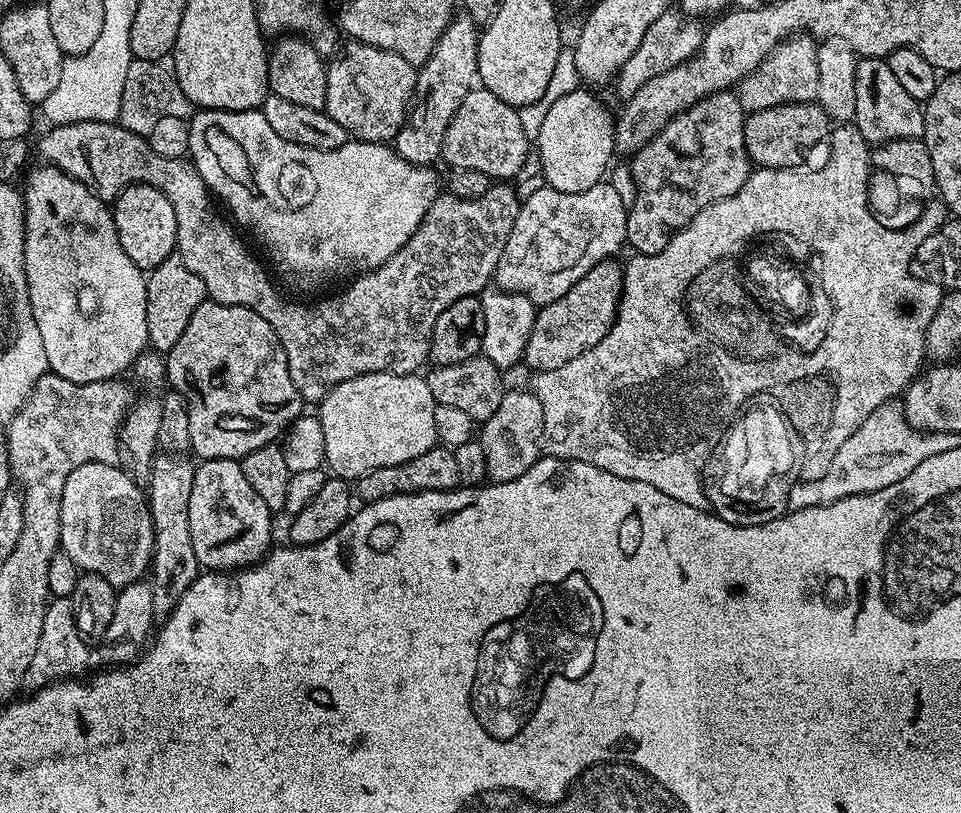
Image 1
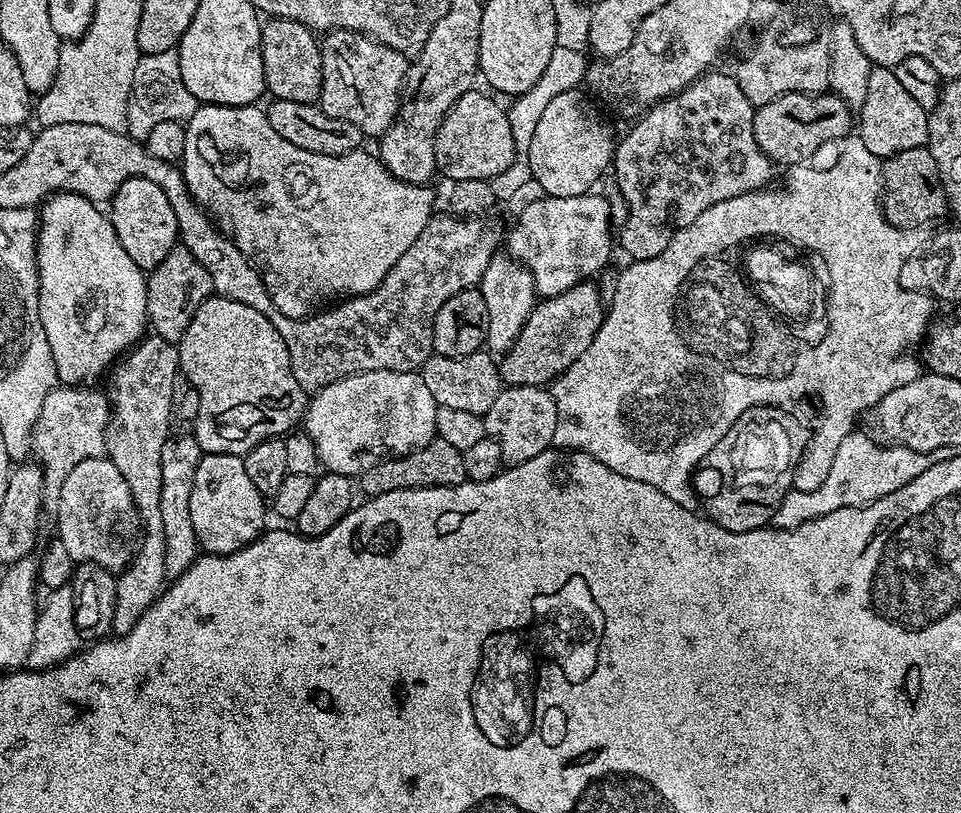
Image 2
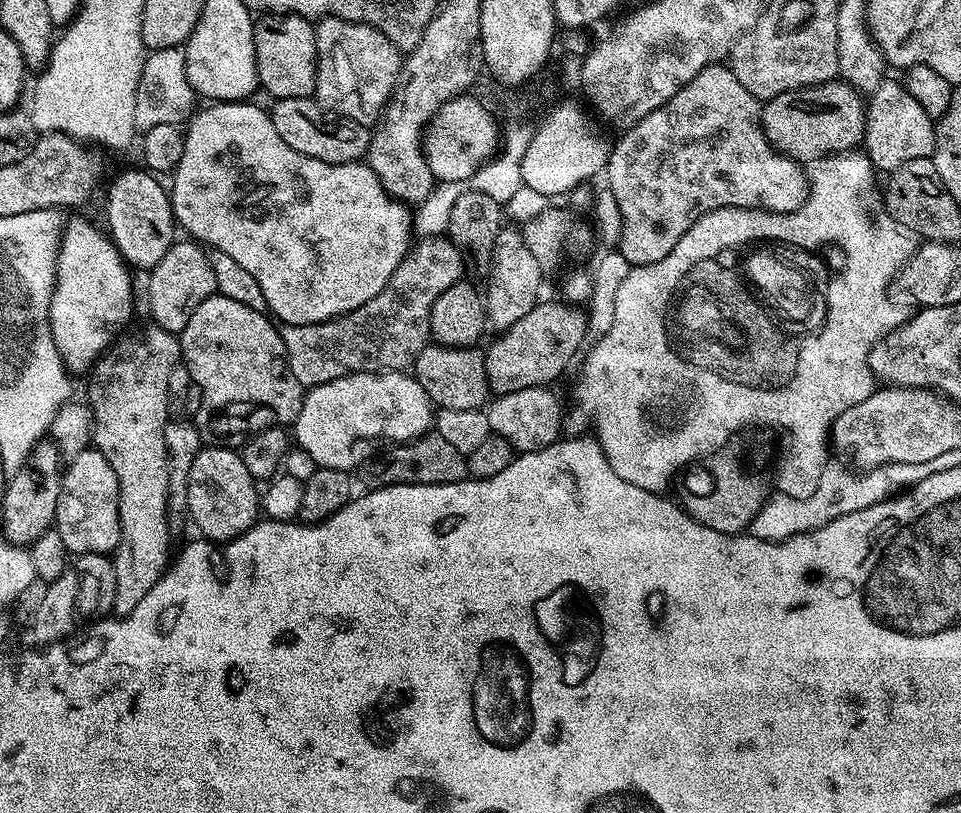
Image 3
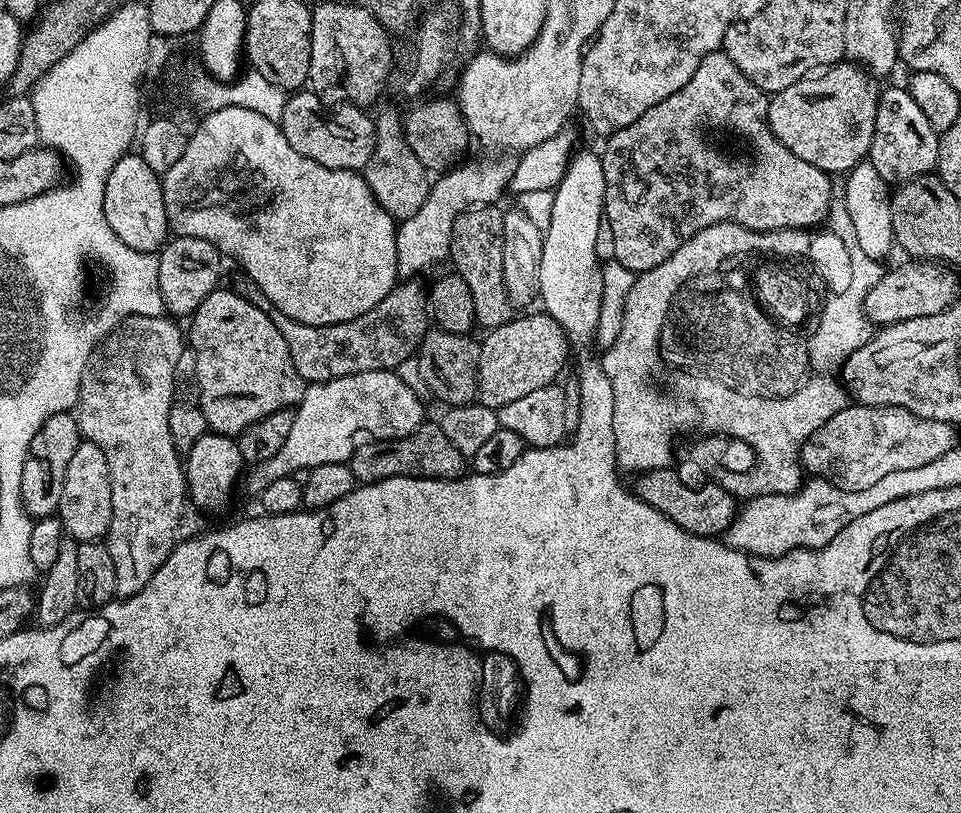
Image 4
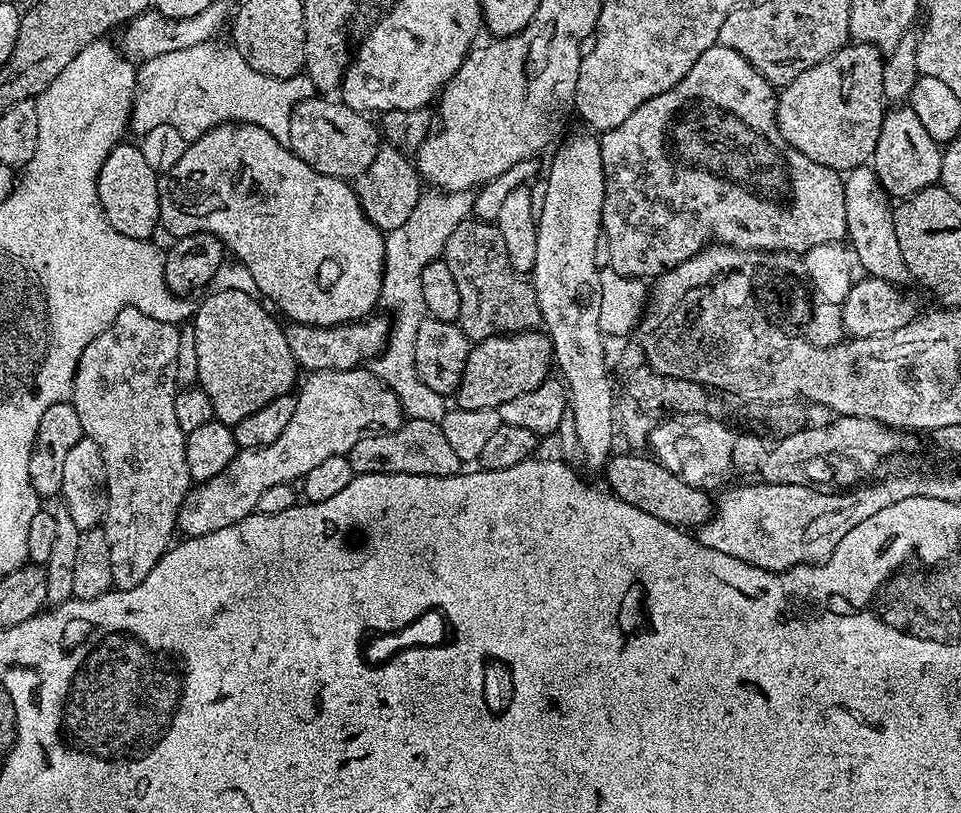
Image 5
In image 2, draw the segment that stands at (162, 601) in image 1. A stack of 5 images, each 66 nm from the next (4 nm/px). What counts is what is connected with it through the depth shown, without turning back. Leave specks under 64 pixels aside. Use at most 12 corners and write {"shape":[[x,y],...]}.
{"shape":[[195,435],[162,446],[166,577],[196,561],[190,490],[202,453]]}

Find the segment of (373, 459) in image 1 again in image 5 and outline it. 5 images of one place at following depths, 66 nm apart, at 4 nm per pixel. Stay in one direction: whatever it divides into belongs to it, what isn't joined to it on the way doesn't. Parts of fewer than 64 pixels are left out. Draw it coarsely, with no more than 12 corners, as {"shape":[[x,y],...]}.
{"shape":[[367,367],[314,372],[275,442],[189,488],[185,537],[402,423]]}

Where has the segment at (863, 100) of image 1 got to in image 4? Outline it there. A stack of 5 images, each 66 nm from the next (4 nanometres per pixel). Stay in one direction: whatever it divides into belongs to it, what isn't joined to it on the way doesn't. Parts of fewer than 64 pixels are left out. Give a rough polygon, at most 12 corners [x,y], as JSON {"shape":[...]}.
{"shape":[[907,87],[879,93],[868,160],[889,185],[927,176],[940,137]]}

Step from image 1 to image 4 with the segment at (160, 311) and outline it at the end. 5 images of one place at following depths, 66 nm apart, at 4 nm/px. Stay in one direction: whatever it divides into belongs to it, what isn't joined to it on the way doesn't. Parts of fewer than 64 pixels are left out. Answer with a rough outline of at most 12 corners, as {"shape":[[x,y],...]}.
{"shape":[[206,238],[160,249],[158,290],[169,317],[191,317],[221,287]]}

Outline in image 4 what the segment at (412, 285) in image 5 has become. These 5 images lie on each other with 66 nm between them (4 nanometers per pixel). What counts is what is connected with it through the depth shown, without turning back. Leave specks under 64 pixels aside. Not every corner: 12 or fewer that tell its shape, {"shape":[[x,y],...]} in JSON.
{"shape":[[517,157],[453,167],[399,221],[396,270],[449,259],[454,222],[509,191]]}

